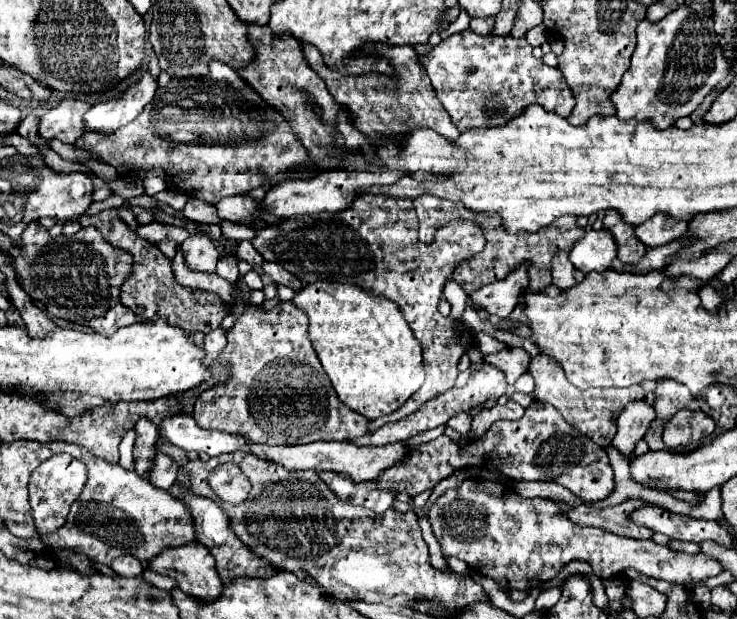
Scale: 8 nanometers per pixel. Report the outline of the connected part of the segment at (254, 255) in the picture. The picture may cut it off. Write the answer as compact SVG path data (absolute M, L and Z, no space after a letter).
M241 241L241 243L237 245L235 255L237 255L239 259L245 259L247 263L251 263L251 265L253 265L253 269L259 269L259 267L261 267L261 263L263 263L263 257L261 257L261 255L259 255L259 251L251 245L251 241Z

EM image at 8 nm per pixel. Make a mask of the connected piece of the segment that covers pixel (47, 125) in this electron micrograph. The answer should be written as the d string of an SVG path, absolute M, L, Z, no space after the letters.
M67 97L55 109L47 111L39 121L39 135L45 139L61 139L63 143L75 143L83 133L83 115L91 109L89 101Z

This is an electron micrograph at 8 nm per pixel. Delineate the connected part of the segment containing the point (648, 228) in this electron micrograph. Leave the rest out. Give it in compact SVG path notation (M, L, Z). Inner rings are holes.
M655 215L647 223L641 223L639 227L635 227L635 235L647 247L671 243L671 241L683 237L685 233L687 233L687 223L669 223L669 219L663 215Z

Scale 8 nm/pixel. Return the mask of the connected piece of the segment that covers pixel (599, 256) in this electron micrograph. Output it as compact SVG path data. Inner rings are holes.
M589 231L569 253L571 263L581 271L607 271L617 257L617 241L611 231Z

